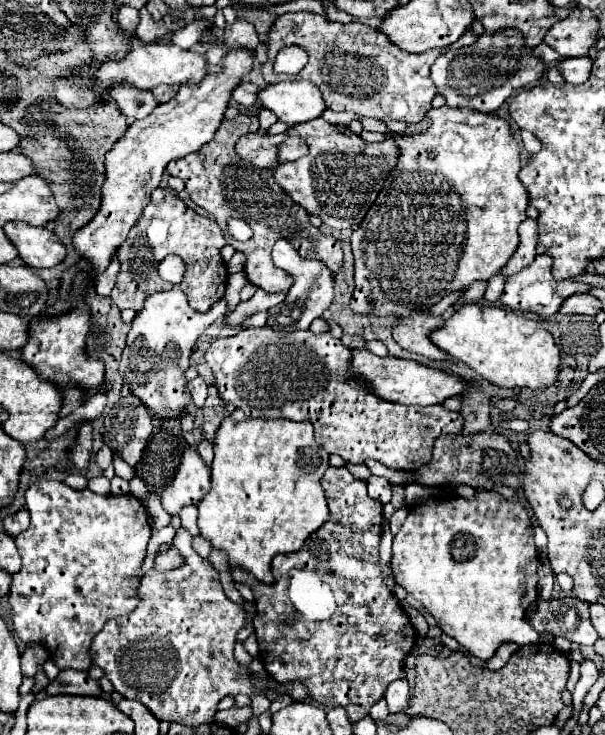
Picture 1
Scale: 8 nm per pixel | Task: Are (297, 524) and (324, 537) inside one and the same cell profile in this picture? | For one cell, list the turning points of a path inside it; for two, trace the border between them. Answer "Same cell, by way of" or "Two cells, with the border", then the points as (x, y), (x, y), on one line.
Two cells, with the border (275, 557), (276, 555), (298, 552), (306, 544), (309, 536), (321, 528), (326, 521), (329, 521), (330, 510), (325, 494)

